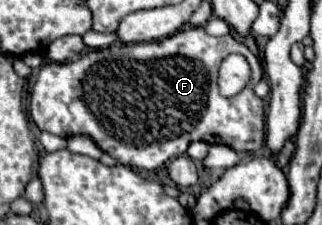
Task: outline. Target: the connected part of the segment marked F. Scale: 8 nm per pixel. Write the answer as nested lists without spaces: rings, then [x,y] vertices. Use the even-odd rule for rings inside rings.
[[[195,27],[195,29],[183,29],[179,31],[177,35],[171,35],[171,37],[165,37],[161,41],[151,41],[151,43],[133,43],[133,45],[123,45],[123,43],[113,43],[105,49],[93,49],[85,55],[81,55],[77,61],[69,61],[69,63],[45,63],[37,75],[37,81],[33,85],[33,91],[31,91],[31,105],[29,105],[29,113],[33,117],[33,121],[37,123],[37,127],[41,131],[47,131],[47,133],[53,133],[53,135],[59,135],[59,137],[71,137],[71,135],[81,135],[85,133],[87,137],[93,137],[93,141],[97,143],[97,147],[103,151],[103,153],[109,153],[111,157],[117,159],[117,163],[121,165],[131,165],[131,167],[137,167],[137,169],[157,169],[161,167],[167,159],[171,157],[179,157],[187,151],[189,143],[193,141],[207,141],[211,145],[215,143],[221,143],[221,145],[229,145],[233,147],[235,151],[249,151],[249,153],[255,153],[261,149],[263,141],[265,141],[265,113],[263,113],[263,99],[259,99],[255,93],[253,93],[253,87],[261,81],[263,77],[263,67],[259,63],[259,59],[249,51],[249,47],[237,39],[233,39],[231,35],[227,37],[213,37],[209,35],[203,27]],[[229,53],[241,53],[247,57],[249,65],[251,65],[251,81],[249,85],[235,97],[221,97],[219,95],[219,89],[217,89],[217,71],[219,71],[219,65],[221,61],[229,55]]]

